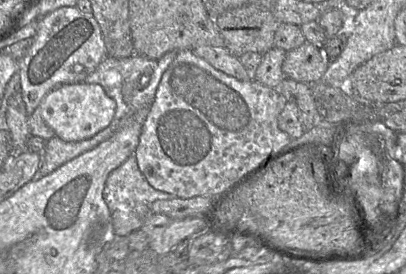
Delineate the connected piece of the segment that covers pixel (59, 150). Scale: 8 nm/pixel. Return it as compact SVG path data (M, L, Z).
M112 120L110 125L105 129L88 139L78 142L66 142L55 135L46 142L46 146L42 152L41 165L33 180L38 180L49 175L71 159L106 141L117 132L117 125L118 121Z

